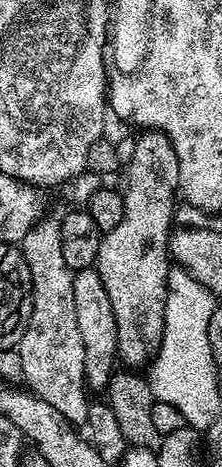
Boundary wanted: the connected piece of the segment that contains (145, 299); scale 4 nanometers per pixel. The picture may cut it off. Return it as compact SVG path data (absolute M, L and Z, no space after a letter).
M146 129L138 136L133 159L125 166L127 172L127 190L124 189L123 221L115 229L101 237L99 254L95 269L107 290L117 322L118 357L129 368L141 368L148 365L156 356L162 342L165 325L166 290L169 286L171 257L168 250L169 237L173 232L173 223L177 209L177 189L180 185L179 162L171 140L161 131Z

